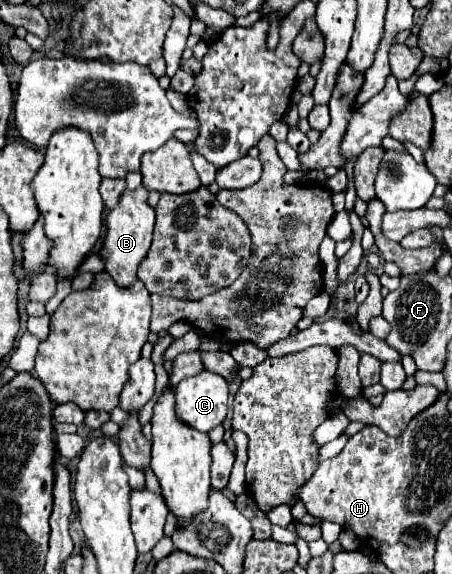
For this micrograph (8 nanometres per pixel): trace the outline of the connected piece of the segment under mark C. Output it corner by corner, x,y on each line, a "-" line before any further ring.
212,371
188,377
174,387
176,417
208,433
226,419
228,409
228,381

